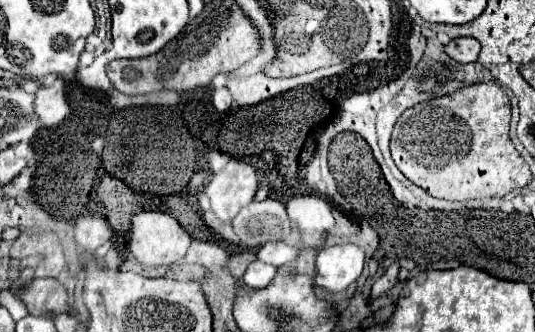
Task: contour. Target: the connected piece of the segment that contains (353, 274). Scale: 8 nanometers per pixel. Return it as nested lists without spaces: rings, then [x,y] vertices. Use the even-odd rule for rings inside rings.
[[[354,244],[328,246],[316,254],[314,268],[314,286],[336,294],[360,278],[364,268],[364,252]]]

